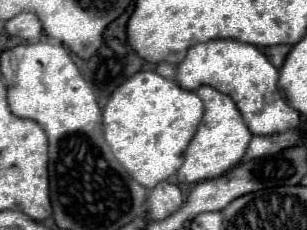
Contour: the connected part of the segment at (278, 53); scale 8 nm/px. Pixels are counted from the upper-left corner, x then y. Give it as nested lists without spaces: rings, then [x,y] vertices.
[[[270,46],[270,48],[266,48],[266,56],[270,58],[270,62],[276,68],[282,66],[282,62],[284,62],[284,58],[286,58],[288,52],[290,52],[290,46]]]

